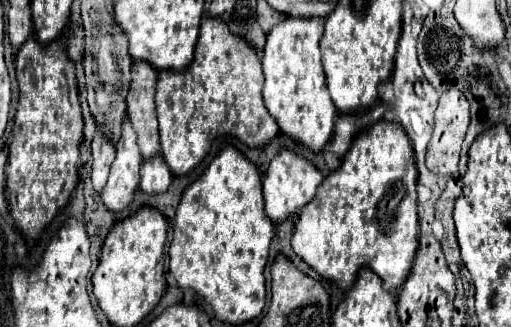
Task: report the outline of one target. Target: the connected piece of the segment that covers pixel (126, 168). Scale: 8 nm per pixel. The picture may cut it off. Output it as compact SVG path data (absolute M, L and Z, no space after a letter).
M124 116L122 132L116 144L116 160L110 168L108 182L100 192L106 208L116 212L116 210L124 210L132 202L134 190L138 188L138 180L140 180L138 176L140 160L142 154L136 144L136 132L132 130L130 118Z

